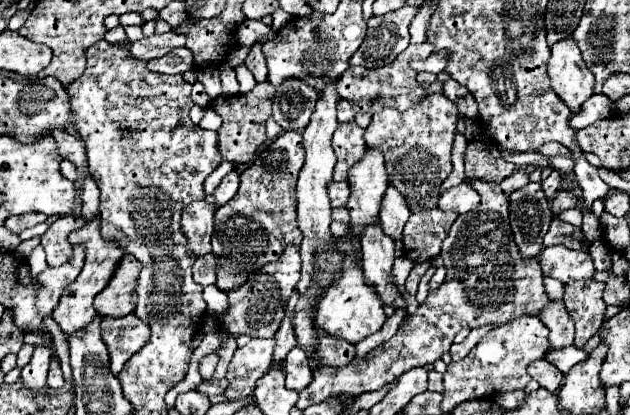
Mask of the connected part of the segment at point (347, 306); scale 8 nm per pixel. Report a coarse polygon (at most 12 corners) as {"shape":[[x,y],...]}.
{"shape":[[338,238],[346,272],[318,306],[328,336],[358,344],[386,322],[362,280],[352,242]]}

